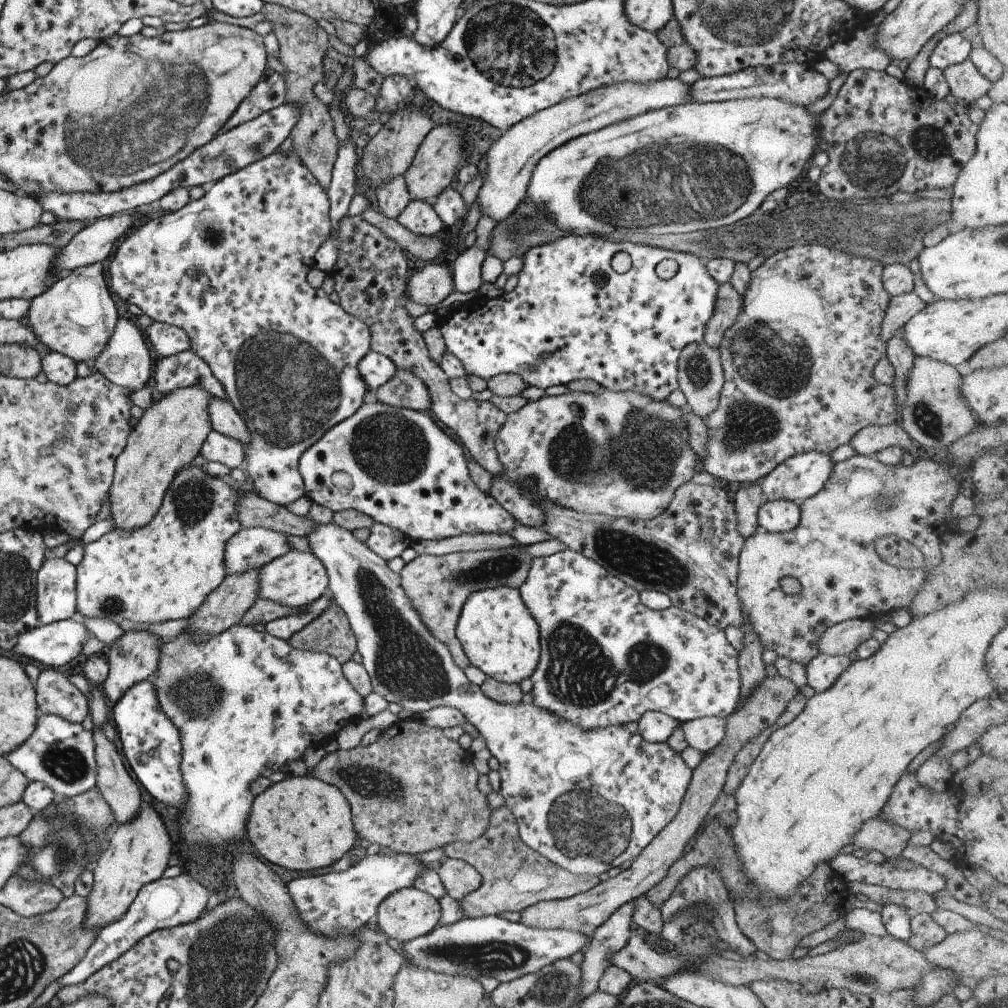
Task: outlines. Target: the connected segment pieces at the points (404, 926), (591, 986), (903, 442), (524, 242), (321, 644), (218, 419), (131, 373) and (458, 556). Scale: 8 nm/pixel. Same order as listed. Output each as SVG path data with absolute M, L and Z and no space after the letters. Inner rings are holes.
M412 886L397 890L394 894L387 896L378 907L377 915L377 925L381 928L381 932L384 932L390 941L399 944L432 932L440 922L442 906L439 900L428 892L422 892Z
M628 901L610 916L602 926L596 928L590 936L590 946L583 951L584 961L582 968L582 982L580 992L582 998L589 997L598 989L598 982L604 974L606 967L610 965L610 958L614 952L624 948L632 934L632 914L634 914L634 902Z
M896 421L892 424L866 426L852 438L850 443L858 455L873 456L876 452L893 446L910 449L912 438Z
M524 198L524 201L518 204L518 208L506 221L497 223L492 230L492 240L490 240L490 248L488 248L488 254L486 256L495 256L506 262L512 257L523 257L532 246L540 246L540 244L550 244L554 240L560 240L564 236L570 236L570 232L566 230L560 230L558 226L554 226L554 220L552 220L552 214L543 213L543 217L536 213L534 204L528 202L528 198Z
M335 602L293 635L290 643L300 650L328 653L341 665L350 661L358 648L348 616Z
M212 395L212 400L208 404L208 416L214 431L236 438L244 447L250 444L250 432L246 428L246 423L228 399Z
M125 317L118 318L114 332L108 338L106 348L91 363L93 369L108 378L112 384L122 386L122 388L130 388L130 390L134 391L144 388L148 380L150 380L150 374L152 374L150 368L152 368L153 358L150 356L150 351L140 329L130 319Z
M520 546L486 551L459 551L444 555L420 555L406 563L400 572L400 582L410 604L418 612L422 622L450 650L453 661L462 669L470 666L466 652L456 636L456 626L468 596L486 588L520 588L527 578L533 556Z

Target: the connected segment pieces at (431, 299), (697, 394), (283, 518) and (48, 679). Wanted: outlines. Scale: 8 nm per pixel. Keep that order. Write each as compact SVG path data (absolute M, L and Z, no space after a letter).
M441 260L424 266L410 278L407 297L424 306L436 306L454 291L452 273Z
M705 340L690 342L680 352L677 369L679 390L686 397L686 407L702 419L710 416L718 408L718 400L725 382L719 348L708 346Z
M254 491L244 492L236 502L236 518L242 527L264 527L286 535L305 537L314 530L316 522L309 515L299 516L286 507L276 506L260 498Z
M53 668L42 670L35 686L40 713L54 714L82 724L89 714L86 696L68 679L67 674Z

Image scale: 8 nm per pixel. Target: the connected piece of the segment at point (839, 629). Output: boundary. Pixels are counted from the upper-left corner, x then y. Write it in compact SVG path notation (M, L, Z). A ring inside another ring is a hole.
M874 618L845 620L826 629L818 640L818 652L825 655L848 656L859 644L873 636Z

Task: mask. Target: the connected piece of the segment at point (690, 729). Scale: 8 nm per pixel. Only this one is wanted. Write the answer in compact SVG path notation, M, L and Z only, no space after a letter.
M702 717L684 722L684 736L689 746L704 754L716 748L725 736L726 719L722 717Z

